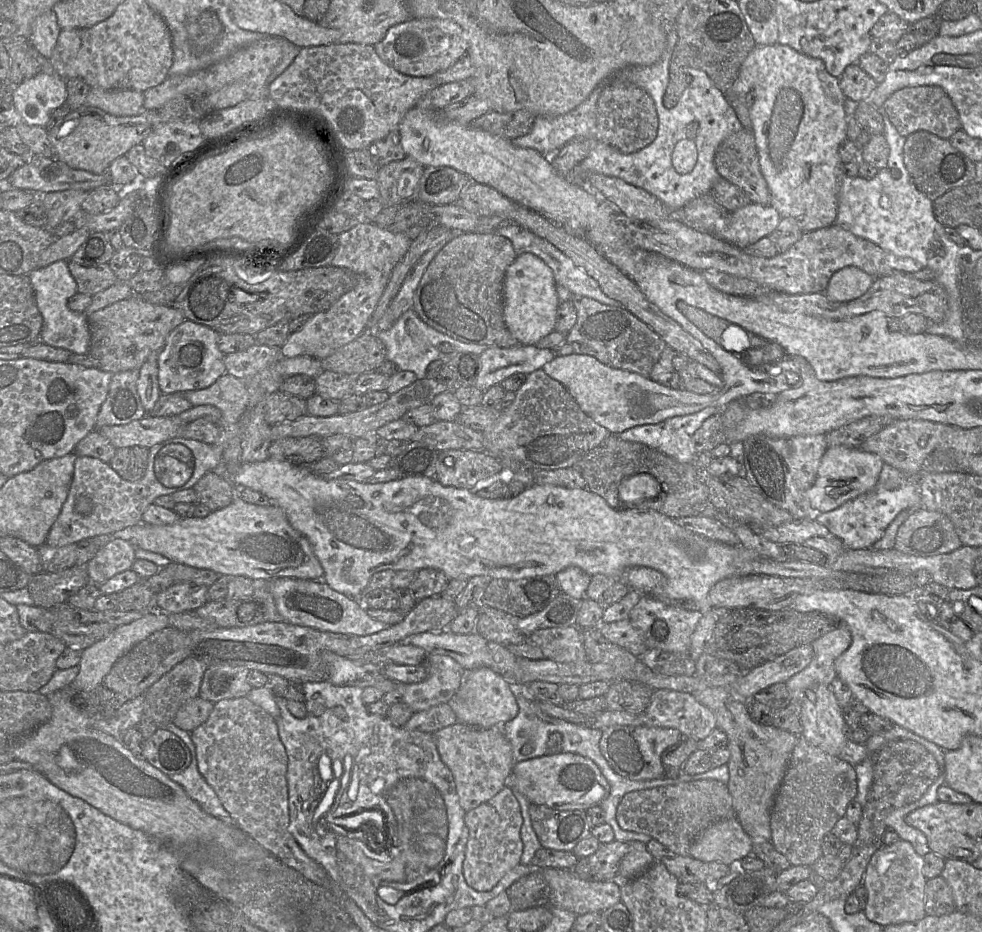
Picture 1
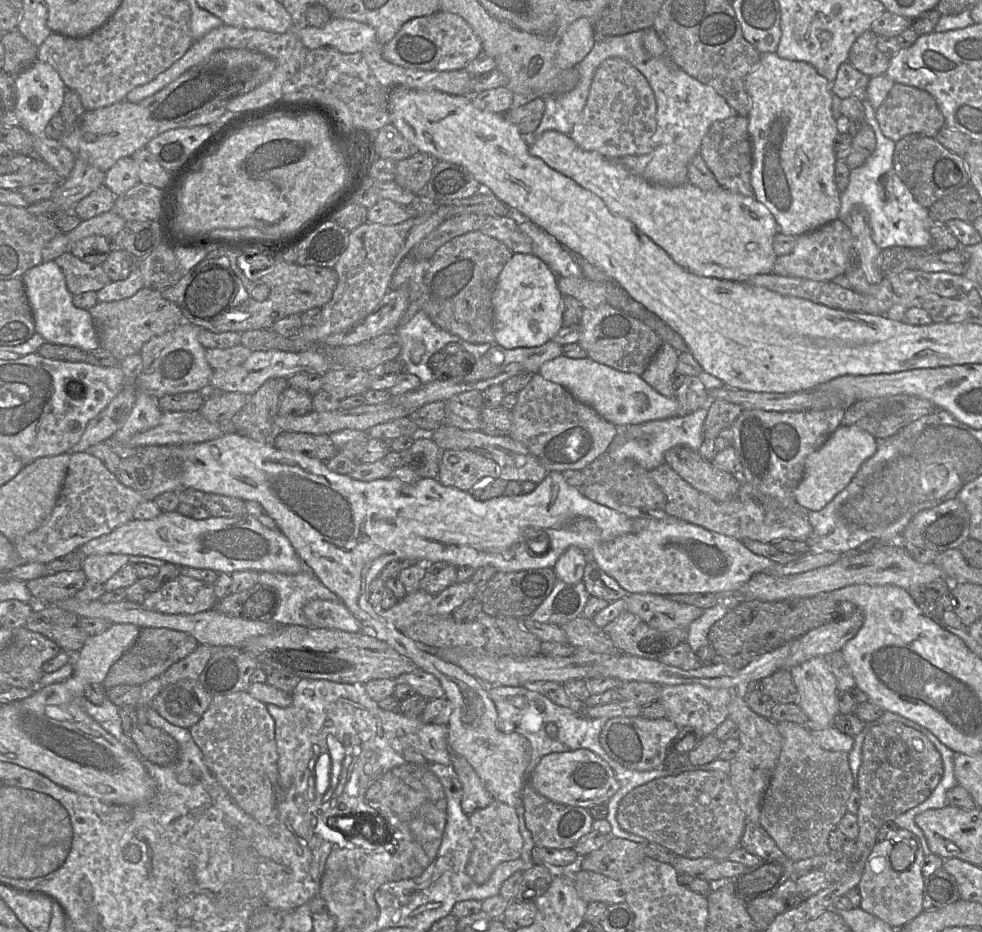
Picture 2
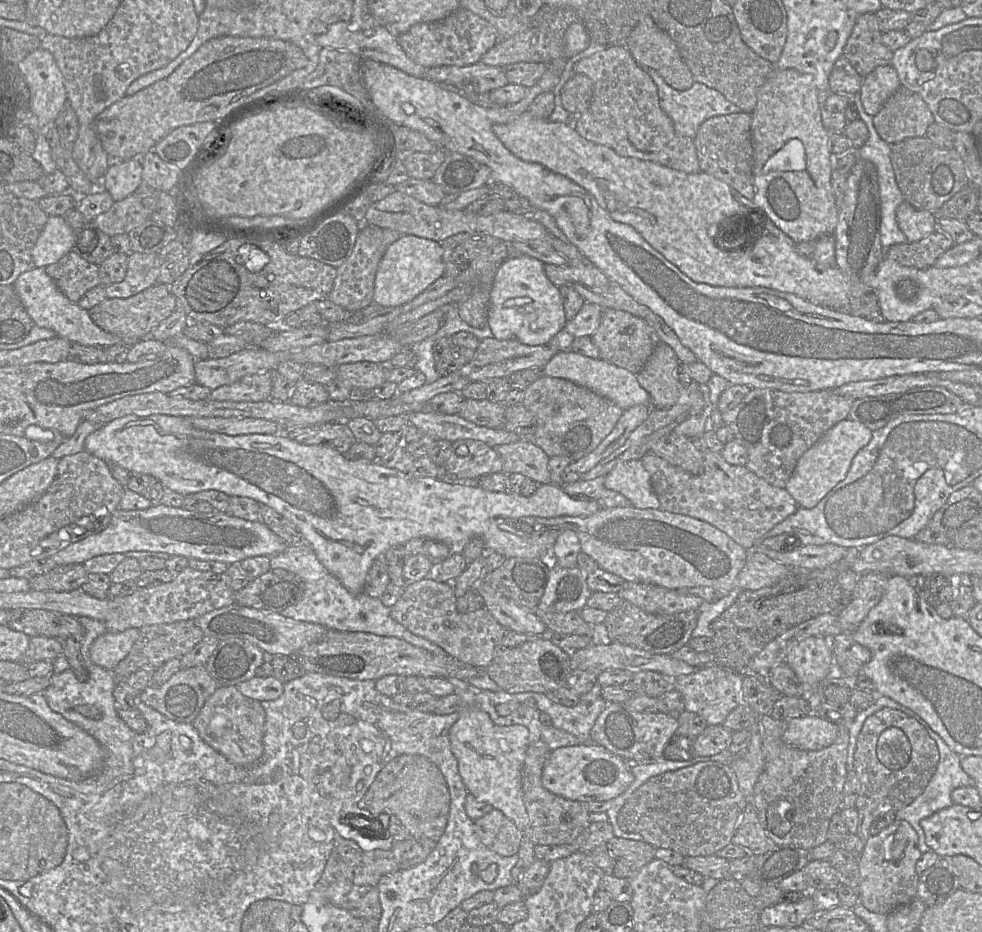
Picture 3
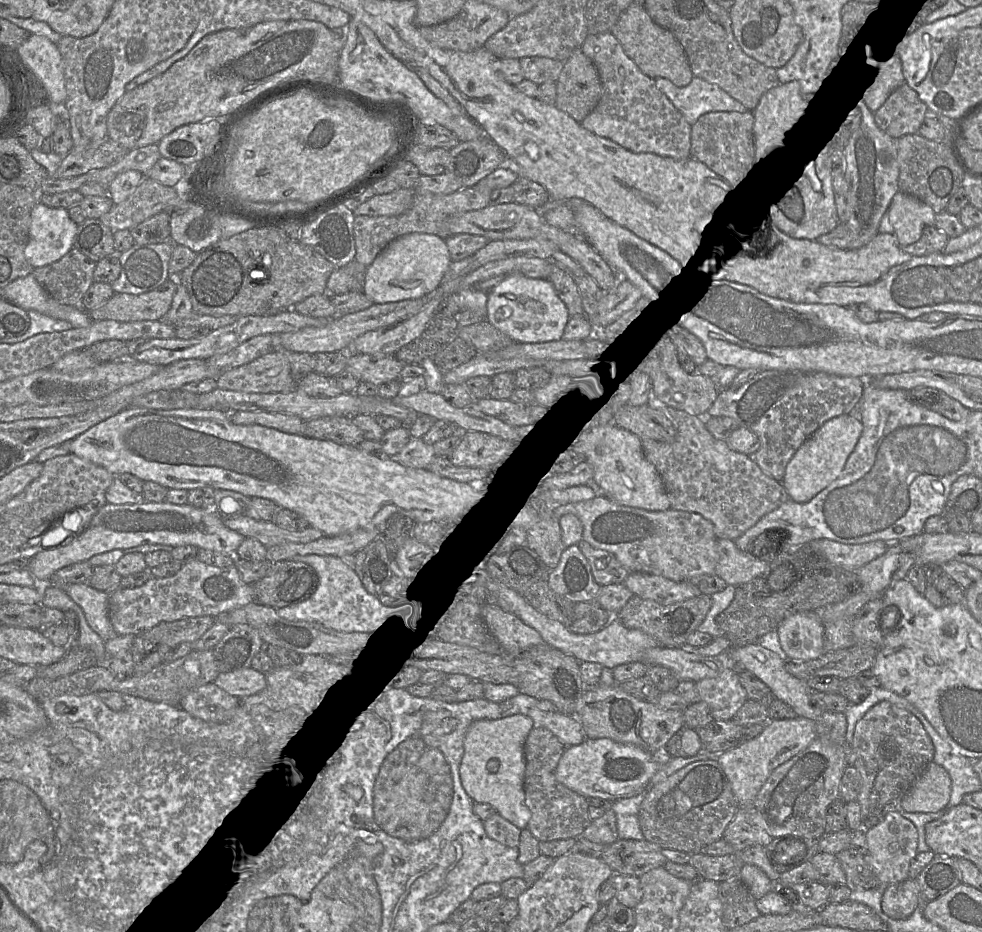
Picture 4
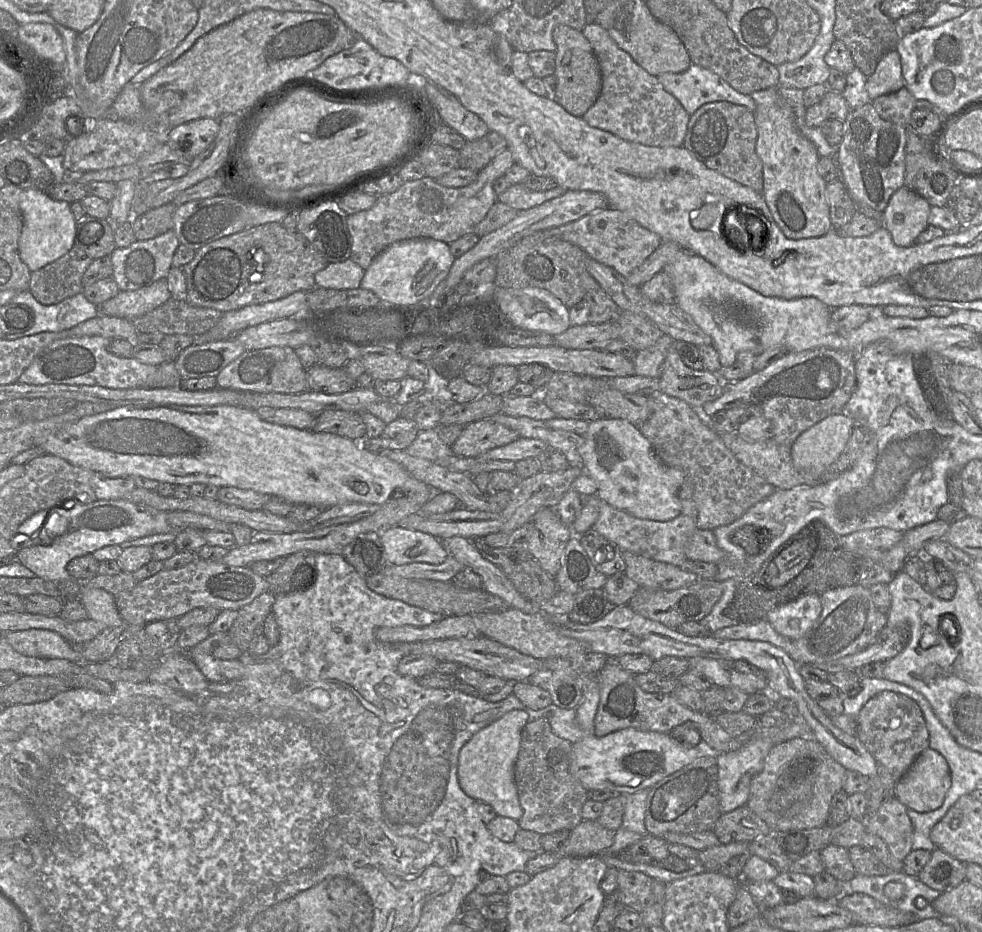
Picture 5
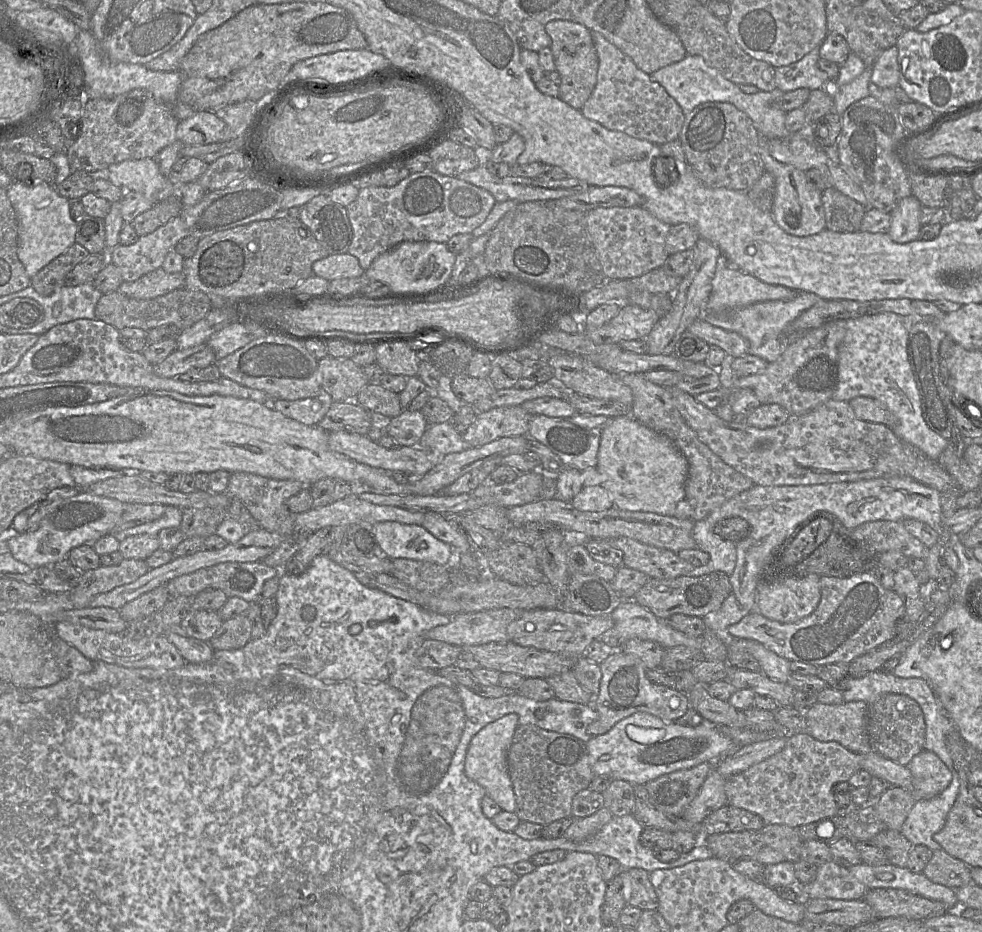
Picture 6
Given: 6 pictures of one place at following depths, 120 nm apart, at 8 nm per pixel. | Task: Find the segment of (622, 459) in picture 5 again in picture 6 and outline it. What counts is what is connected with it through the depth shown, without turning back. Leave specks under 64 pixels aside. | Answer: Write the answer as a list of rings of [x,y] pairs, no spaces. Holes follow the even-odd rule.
[[[631,415],[610,418],[602,427],[597,458],[596,467],[603,476],[603,485],[610,493],[614,507],[674,516],[677,503],[685,498],[684,487],[688,477],[687,459],[669,437],[645,427]]]

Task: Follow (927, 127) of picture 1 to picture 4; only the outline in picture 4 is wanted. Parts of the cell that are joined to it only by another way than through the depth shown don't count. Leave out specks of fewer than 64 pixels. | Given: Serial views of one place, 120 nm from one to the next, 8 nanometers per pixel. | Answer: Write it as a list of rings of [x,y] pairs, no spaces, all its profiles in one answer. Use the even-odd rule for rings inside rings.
[[[907,84],[897,88],[873,114],[875,124],[886,134],[894,139],[899,139],[907,134],[916,134],[926,116],[930,115],[927,105],[922,102],[916,91]]]

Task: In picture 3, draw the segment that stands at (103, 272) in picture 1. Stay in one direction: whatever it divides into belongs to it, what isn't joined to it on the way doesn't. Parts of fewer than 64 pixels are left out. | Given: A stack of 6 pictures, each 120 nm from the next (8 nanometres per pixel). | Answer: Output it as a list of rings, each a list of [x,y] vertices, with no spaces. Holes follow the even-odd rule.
[[[73,250],[45,267],[45,270],[73,303],[78,303],[88,290],[100,285],[99,266],[88,262]]]

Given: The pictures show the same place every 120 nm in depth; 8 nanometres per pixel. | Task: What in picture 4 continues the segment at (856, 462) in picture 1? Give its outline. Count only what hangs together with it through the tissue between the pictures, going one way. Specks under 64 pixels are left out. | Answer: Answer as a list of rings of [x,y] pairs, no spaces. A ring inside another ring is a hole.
[[[855,412],[831,418],[820,426],[799,447],[786,466],[782,485],[790,499],[799,503],[808,502],[834,481],[841,474],[862,430],[863,425]]]

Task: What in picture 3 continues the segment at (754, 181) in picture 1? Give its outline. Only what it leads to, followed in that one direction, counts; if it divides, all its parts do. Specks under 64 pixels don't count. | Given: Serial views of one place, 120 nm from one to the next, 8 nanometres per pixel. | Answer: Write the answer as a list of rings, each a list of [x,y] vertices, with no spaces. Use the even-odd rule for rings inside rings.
[[[751,113],[718,115],[705,120],[699,127],[693,142],[696,147],[701,171],[729,184],[748,199],[753,199],[753,143]]]

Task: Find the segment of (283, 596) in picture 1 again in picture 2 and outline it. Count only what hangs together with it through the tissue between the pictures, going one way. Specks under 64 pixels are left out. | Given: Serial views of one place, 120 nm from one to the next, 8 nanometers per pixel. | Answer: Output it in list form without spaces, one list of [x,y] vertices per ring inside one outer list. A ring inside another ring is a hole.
[[[311,600],[306,603],[303,611],[314,628],[333,628],[353,633],[364,630],[362,623],[342,601]]]

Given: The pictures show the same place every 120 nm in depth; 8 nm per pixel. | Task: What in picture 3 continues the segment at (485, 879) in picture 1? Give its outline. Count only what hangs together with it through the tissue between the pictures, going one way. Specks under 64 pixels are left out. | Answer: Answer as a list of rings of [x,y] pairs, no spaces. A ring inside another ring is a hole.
[[[491,809],[476,819],[474,825],[481,842],[490,850],[501,856],[518,853],[523,831],[520,831],[501,811]]]

